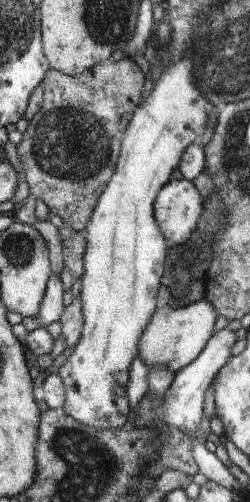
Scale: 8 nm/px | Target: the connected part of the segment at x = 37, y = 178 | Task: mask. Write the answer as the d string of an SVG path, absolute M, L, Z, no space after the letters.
M127 56L118 62L104 61L104 64L97 64L80 75L65 75L56 69L47 72L47 78L43 82L43 102L29 120L22 141L17 144L17 153L30 193L43 200L50 212L58 214L64 226L84 233L94 214L97 200L107 187L104 184L108 184L115 174L124 128L128 128L134 108L143 100L144 82L146 80L142 70Z

